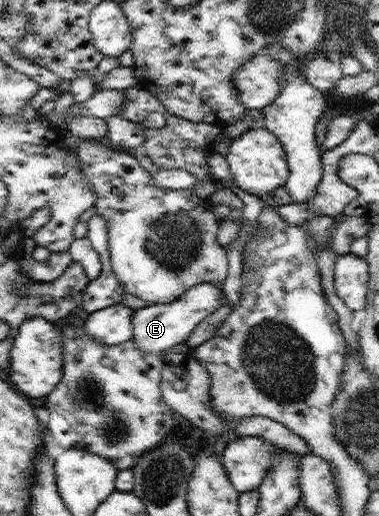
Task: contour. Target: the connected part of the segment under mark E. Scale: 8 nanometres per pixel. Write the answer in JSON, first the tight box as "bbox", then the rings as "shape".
{"bbox":[132,282,224,354],"shape":[[[199,282],[169,304],[153,304],[137,310],[132,317],[132,340],[142,352],[161,354],[167,349],[186,341],[202,321],[219,309],[224,298],[221,283]]]}

